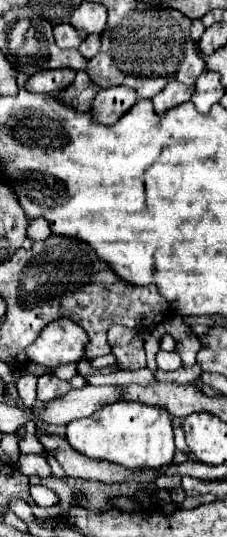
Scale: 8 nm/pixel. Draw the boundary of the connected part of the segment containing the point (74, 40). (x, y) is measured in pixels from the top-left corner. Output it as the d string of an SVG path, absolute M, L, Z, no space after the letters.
M60 23L60 25L54 27L56 45L62 47L62 49L78 47L84 41L84 37L86 37L86 33L84 31L78 31L78 29L72 29L70 23Z

